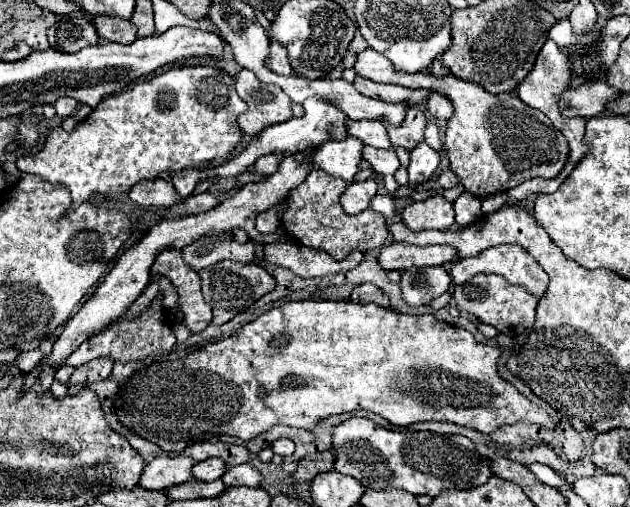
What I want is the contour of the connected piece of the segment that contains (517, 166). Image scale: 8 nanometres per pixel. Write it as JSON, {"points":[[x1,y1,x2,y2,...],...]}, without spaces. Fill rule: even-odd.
{"points":[[371,48,357,54,357,74,371,78,373,82,401,84,405,88,423,88,439,92,453,104,453,116,447,120,445,150,449,156,451,170,459,176,467,192,477,198,487,198,495,192,507,192,529,178,555,178,567,162,567,140,551,120,539,110,527,106,517,96,503,92,491,94,475,82,465,82,455,76,431,76,425,72,399,72,387,58]]}

